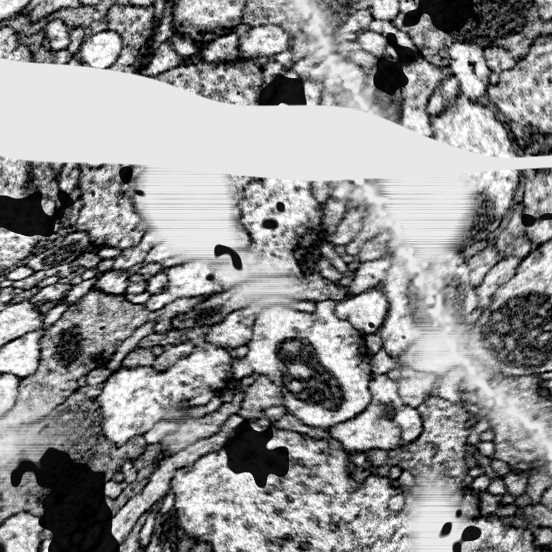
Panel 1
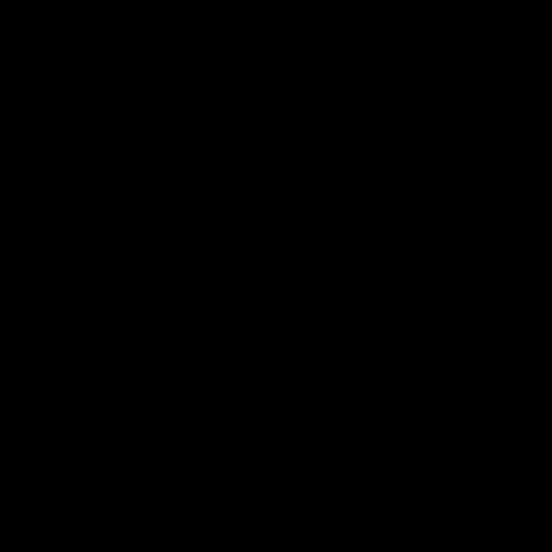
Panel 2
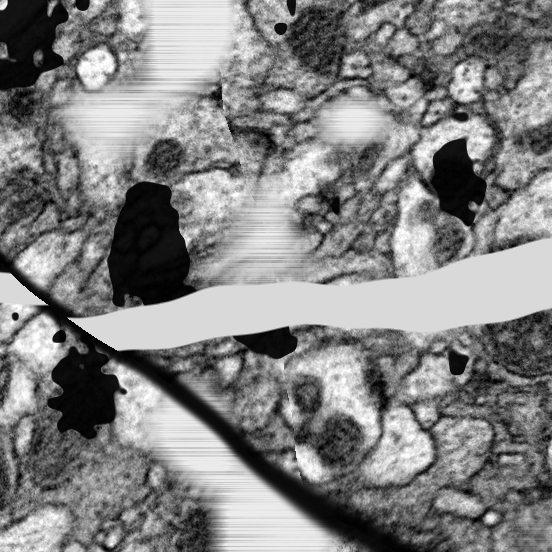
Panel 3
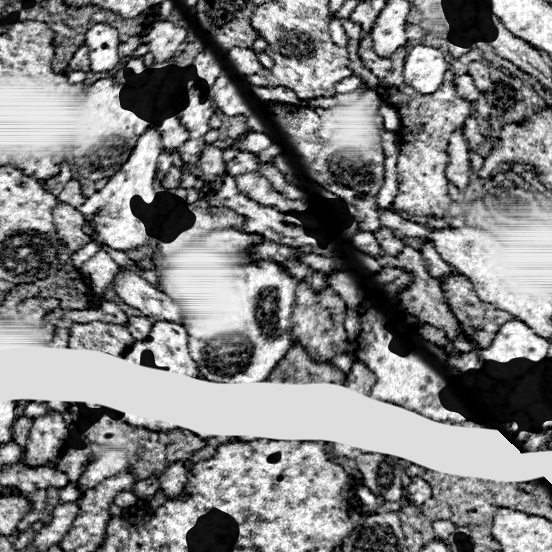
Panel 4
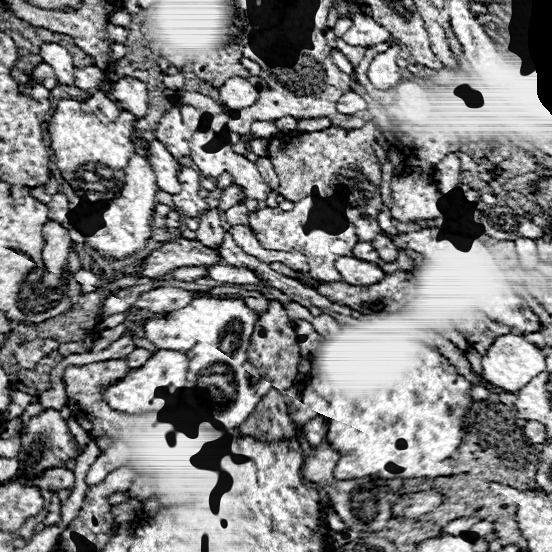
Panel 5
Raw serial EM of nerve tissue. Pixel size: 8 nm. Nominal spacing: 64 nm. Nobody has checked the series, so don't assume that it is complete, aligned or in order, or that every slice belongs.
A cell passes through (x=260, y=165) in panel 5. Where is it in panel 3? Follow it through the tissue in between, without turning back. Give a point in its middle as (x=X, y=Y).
(x=273, y=163)

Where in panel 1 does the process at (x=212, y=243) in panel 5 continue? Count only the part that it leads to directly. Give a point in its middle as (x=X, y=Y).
(x=349, y=226)

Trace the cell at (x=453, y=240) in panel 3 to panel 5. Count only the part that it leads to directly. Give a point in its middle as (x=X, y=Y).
(x=119, y=230)

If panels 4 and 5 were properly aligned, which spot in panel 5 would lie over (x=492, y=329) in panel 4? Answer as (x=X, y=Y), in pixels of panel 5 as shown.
(x=485, y=340)

